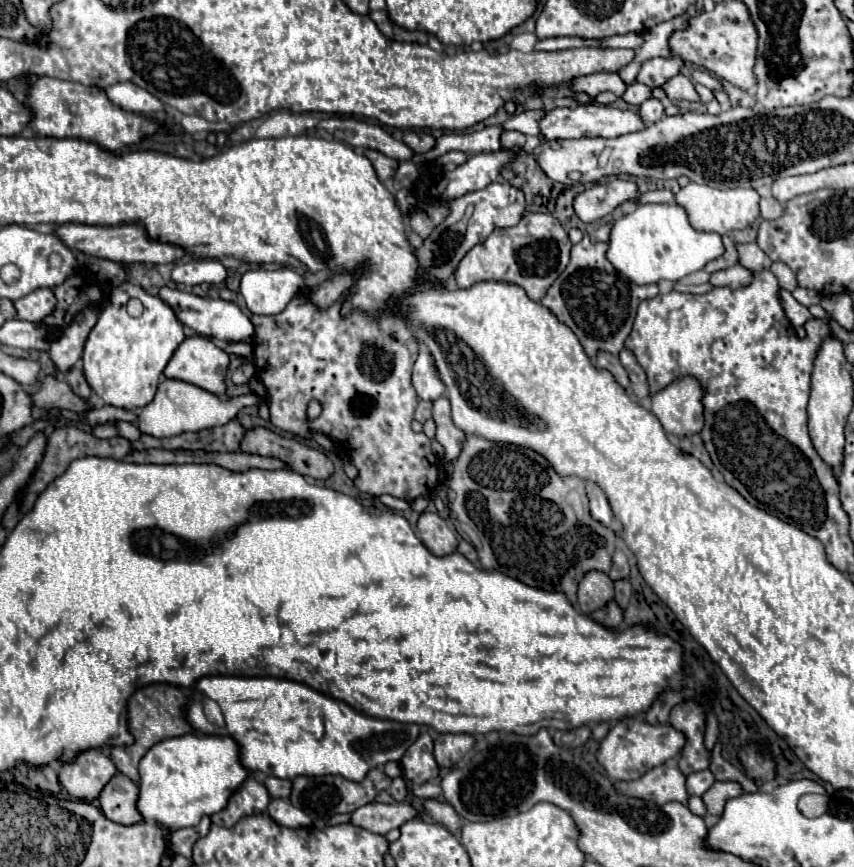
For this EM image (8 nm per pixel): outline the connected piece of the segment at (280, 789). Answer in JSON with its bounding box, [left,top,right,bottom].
[264,777,292,799]

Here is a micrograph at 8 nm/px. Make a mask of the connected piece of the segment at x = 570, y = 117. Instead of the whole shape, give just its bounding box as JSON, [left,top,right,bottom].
[538,103,646,141]

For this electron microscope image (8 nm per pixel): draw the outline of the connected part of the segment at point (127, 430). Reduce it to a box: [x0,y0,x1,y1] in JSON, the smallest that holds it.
[114,421,140,441]

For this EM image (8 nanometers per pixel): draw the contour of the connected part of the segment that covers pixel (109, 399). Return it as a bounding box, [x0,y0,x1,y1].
[82,283,184,409]

